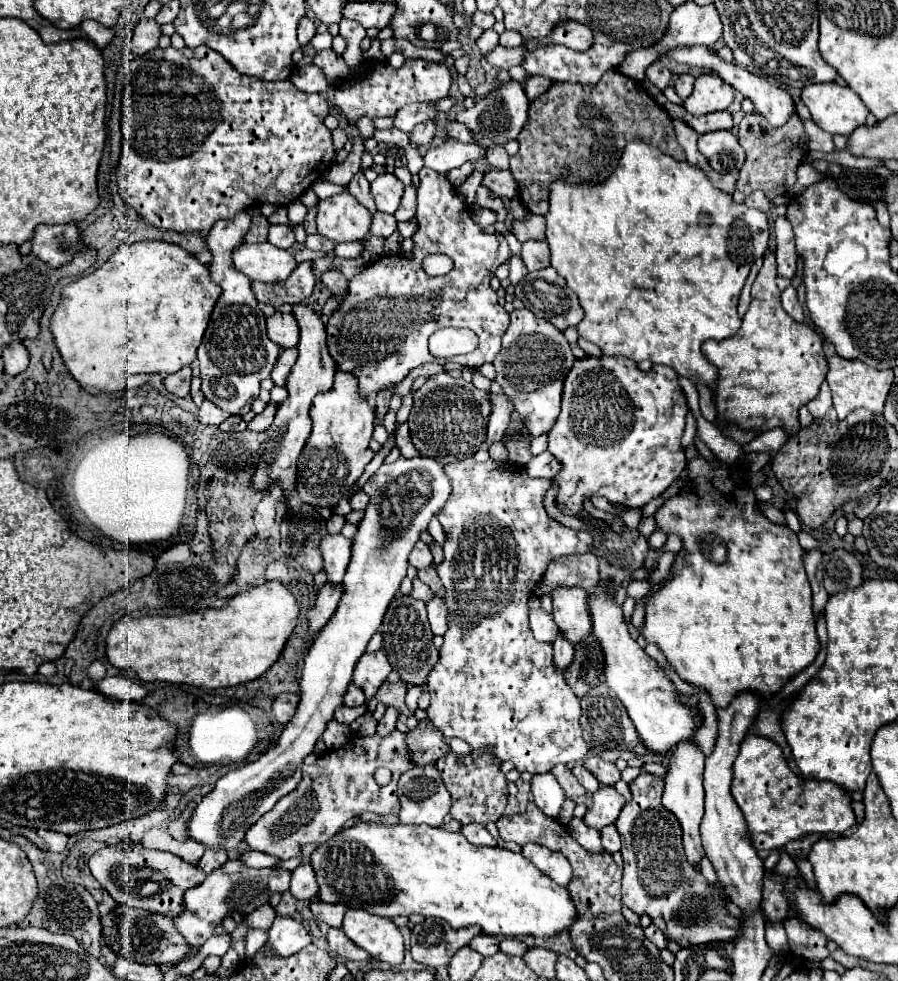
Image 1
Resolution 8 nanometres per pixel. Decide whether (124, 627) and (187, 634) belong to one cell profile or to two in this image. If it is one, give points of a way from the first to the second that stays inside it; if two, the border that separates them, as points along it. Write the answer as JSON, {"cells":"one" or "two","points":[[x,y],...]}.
{"cells":"one","points":[[177,638]]}

